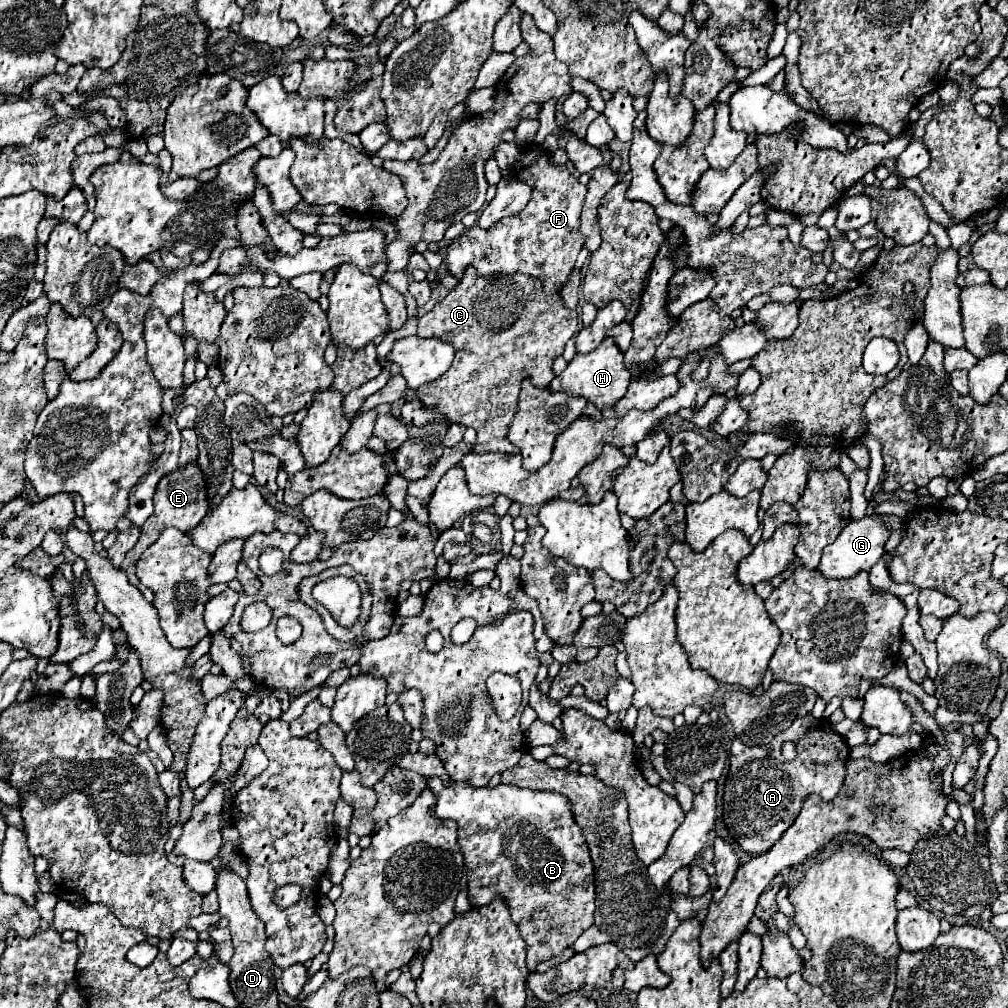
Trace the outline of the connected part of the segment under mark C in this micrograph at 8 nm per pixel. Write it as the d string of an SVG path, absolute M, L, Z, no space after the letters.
M465 271L463 279L449 291L449 295L437 303L427 315L423 315L419 319L419 329L417 329L417 335L419 337L439 337L451 345L455 345L455 359L453 359L453 365L449 367L447 373L443 373L437 381L433 383L425 383L417 389L417 397L425 403L425 405L431 405L433 409L437 409L439 413L443 413L445 417L449 417L451 423L459 423L463 427L473 427L477 431L477 441L475 441L475 447L473 451L501 451L501 453L519 453L519 449L507 439L507 429L509 429L509 421L513 419L513 413L517 411L517 395L519 395L519 385L525 377L530 377L532 383L539 388L546 388L551 381L553 381L553 361L558 356L562 355L565 347L565 343L575 335L577 331L577 311L575 309L567 309L563 299L561 299L561 293L553 293L553 295L545 295L543 293L543 283L537 281L537 279L531 279L523 273L515 273L515 275L505 275L505 273L499 273L499 275L493 275L493 277L483 277L479 275L477 271Z

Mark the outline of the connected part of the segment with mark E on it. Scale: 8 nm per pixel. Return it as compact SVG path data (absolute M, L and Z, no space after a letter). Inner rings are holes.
M187 463L187 465L183 465L183 467L177 467L177 469L171 471L171 473L165 473L165 475L161 477L159 485L157 485L153 503L155 503L155 511L153 511L153 515L145 521L145 525L141 527L141 537L139 537L137 545L127 553L127 559L125 559L125 565L129 565L129 567L125 567L125 573L129 575L129 581L131 581L137 589L141 589L141 593L145 595L147 601L153 601L155 595L153 595L153 591L151 591L149 587L141 585L141 581L137 579L137 575L135 575L135 571L133 571L135 561L141 557L141 553L143 553L149 545L153 545L153 541L157 541L157 537L161 535L163 529L175 527L175 529L181 529L181 531L191 531L191 529L195 529L195 527L203 521L203 517L205 517L207 511L211 509L211 503L209 503L209 493L207 493L207 481L205 481L205 475L203 475L201 467L199 467L197 463Z

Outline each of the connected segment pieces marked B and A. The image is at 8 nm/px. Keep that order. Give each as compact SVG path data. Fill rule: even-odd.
M429 777L427 787L437 795L433 815L439 819L453 819L459 825L459 847L465 857L465 867L469 875L467 895L471 907L489 905L491 899L505 899L511 919L517 923L525 943L527 943L527 967L535 967L555 955L565 947L573 945L575 939L593 925L595 913L595 879L593 863L581 827L573 821L569 801L559 793L551 791L531 791L513 785L497 787L473 787L469 783L445 785L439 777Z
M811 715L797 719L787 731L775 735L773 741L763 747L747 747L735 739L723 791L723 821L731 837L739 843L739 849L753 855L769 851L793 825L803 801L811 793L821 795L823 801L833 799L843 785L847 757L849 745L845 739L831 729L827 719L815 719ZM787 741L797 749L793 761L781 755L781 747Z

